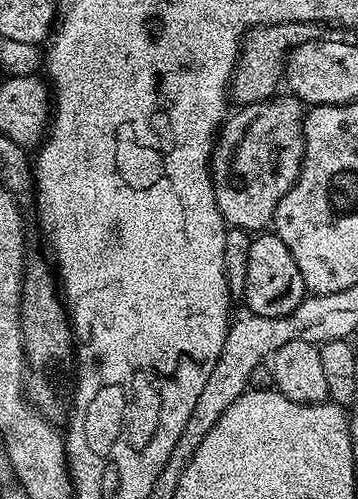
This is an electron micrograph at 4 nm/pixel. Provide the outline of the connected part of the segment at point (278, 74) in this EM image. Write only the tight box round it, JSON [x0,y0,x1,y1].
[229,22,317,105]

